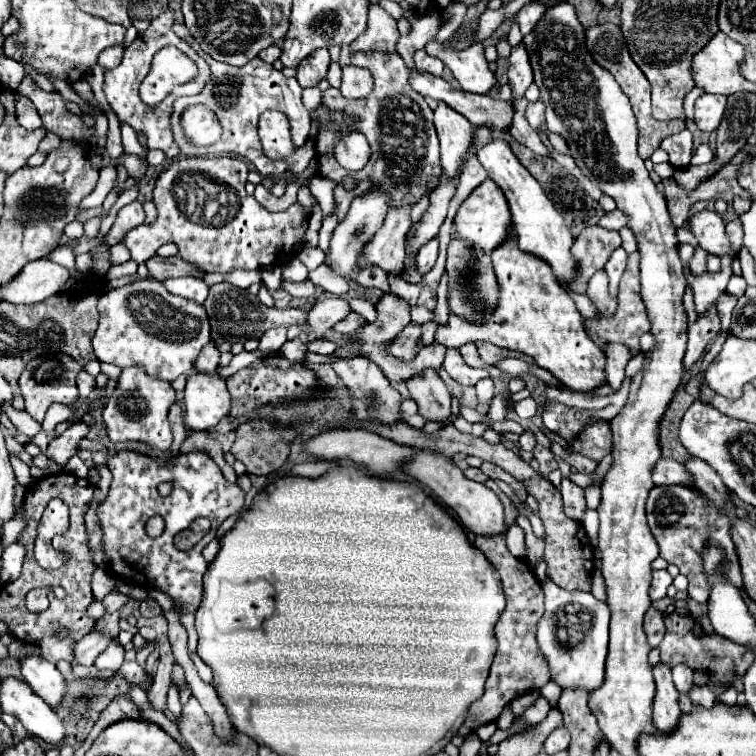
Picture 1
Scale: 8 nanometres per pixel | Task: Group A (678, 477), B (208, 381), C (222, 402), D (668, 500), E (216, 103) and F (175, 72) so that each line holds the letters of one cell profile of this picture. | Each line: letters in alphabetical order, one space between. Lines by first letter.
A
B C
D
E
F

